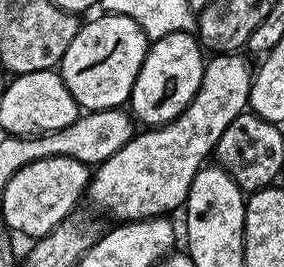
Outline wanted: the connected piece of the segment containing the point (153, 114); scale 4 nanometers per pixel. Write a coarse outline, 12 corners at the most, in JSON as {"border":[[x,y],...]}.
{"border":[[195,32],[153,40],[130,98],[141,126],[182,115],[202,83]]}

